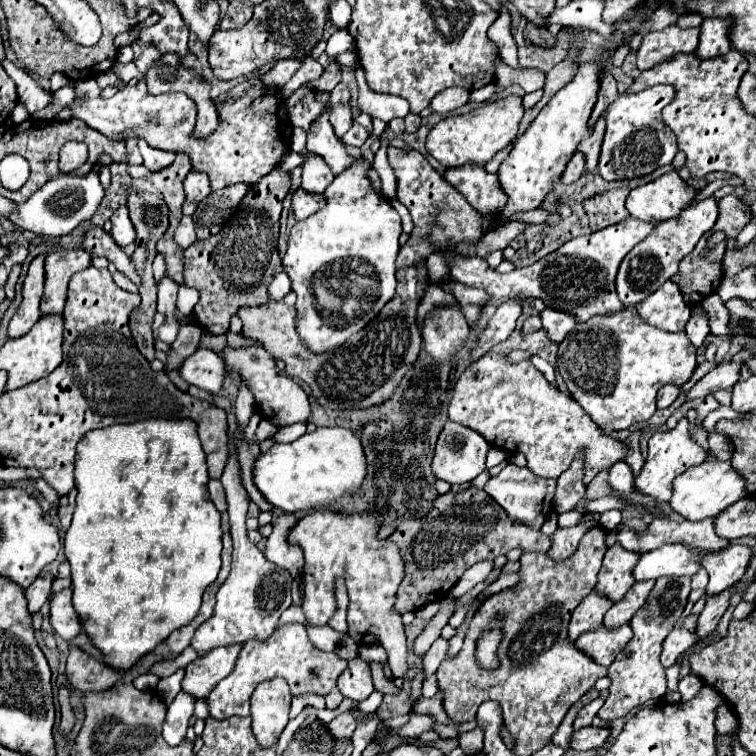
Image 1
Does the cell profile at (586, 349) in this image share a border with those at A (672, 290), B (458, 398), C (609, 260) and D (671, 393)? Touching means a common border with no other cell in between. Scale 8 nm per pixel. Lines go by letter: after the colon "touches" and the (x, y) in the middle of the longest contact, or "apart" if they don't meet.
A: touches (655, 326)
B: touches (585, 412)
C: touches (600, 313)
D: touches (660, 388)

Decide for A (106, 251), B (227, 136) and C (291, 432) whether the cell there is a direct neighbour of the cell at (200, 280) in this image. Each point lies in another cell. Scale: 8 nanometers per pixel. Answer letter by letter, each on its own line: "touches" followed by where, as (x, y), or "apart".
A: apart
B: touches (263, 176)
C: apart

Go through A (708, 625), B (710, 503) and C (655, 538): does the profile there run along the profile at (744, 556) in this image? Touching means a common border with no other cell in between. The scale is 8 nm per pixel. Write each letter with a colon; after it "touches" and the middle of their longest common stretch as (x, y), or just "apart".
A: touches (722, 592)
B: apart
C: touches (716, 551)

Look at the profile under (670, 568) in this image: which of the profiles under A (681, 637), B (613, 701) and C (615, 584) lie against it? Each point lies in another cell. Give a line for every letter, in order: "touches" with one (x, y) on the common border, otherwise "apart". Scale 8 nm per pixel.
A: apart
B: touches (672, 576)
C: touches (634, 566)

